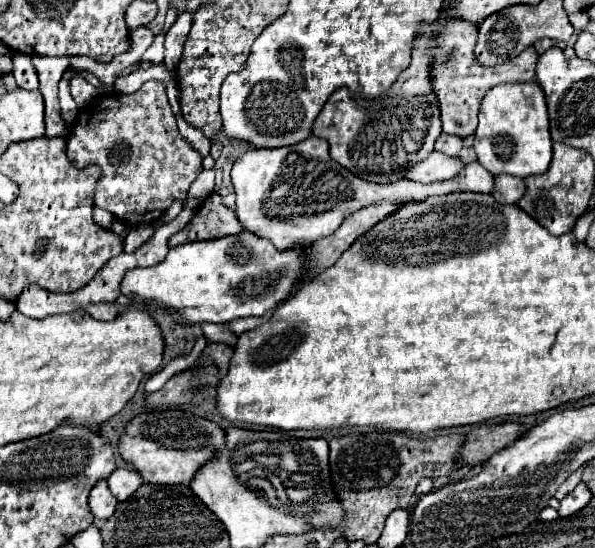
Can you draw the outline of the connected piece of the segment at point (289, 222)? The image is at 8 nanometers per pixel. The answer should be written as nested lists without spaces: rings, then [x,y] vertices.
[[[311,136],[297,146],[283,146],[277,150],[249,148],[241,152],[233,162],[231,180],[237,194],[235,214],[241,226],[271,240],[279,250],[295,244],[313,244],[323,236],[331,236],[349,214],[379,200],[425,200],[449,192],[493,190],[493,176],[479,162],[465,164],[461,174],[443,182],[417,184],[411,180],[399,180],[391,184],[373,184],[337,164],[329,156],[329,144],[317,136]]]

